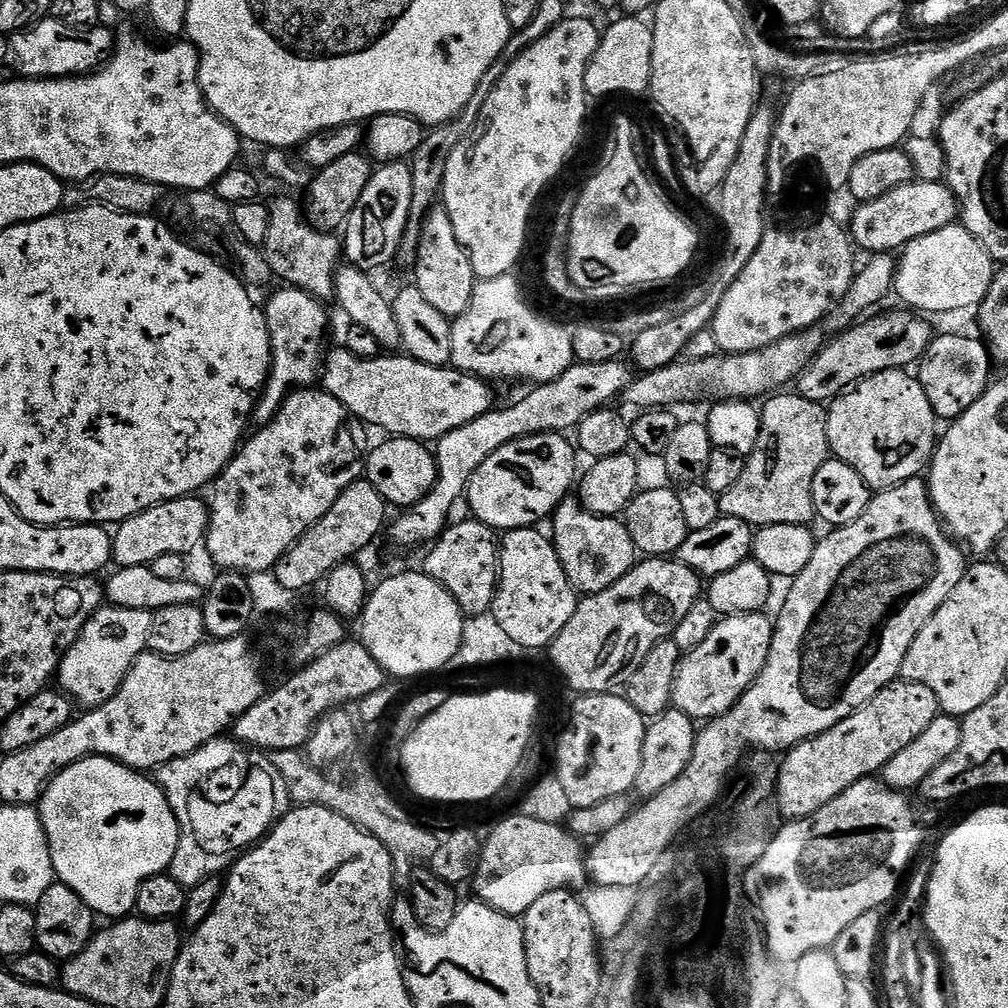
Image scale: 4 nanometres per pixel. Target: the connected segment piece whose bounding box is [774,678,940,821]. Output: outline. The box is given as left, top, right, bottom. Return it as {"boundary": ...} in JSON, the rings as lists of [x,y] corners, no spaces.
{"boundary":[[[903,678],[886,685],[873,700],[867,700],[857,712],[851,712],[845,720],[830,726],[830,730],[812,737],[811,740],[803,740],[795,748],[788,749],[786,755],[779,761],[776,773],[775,811],[779,815],[781,812],[785,821],[801,820],[814,815],[819,808],[838,798],[838,794],[854,786],[854,782],[883,773],[890,758],[894,758],[898,750],[910,746],[910,742],[914,742],[914,738],[918,738],[918,734],[922,734],[922,730],[926,730],[926,726],[934,722],[939,712],[940,703],[938,698],[934,698],[934,690]]]}

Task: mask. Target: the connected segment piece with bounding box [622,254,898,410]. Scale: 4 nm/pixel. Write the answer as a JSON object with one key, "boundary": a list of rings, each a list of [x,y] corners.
{"boundary":[[[876,254],[871,257],[868,265],[857,271],[852,279],[852,285],[841,298],[840,303],[824,317],[822,327],[815,326],[804,332],[795,332],[792,336],[782,338],[762,350],[753,352],[734,352],[717,354],[701,360],[681,358],[676,363],[662,370],[645,372],[633,379],[625,390],[623,403],[633,404],[636,410],[668,410],[672,404],[688,404],[691,400],[700,400],[703,396],[713,396],[713,401],[721,400],[751,400],[756,396],[765,397],[775,393],[783,384],[791,385],[800,371],[806,367],[816,353],[824,347],[826,335],[839,334],[853,322],[859,321],[865,314],[871,313],[875,304],[880,304],[893,291],[896,282],[897,257],[892,254]]]}

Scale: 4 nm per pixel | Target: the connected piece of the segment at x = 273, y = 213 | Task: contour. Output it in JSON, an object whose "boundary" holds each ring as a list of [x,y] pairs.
{"boundary":[[[278,196],[269,199],[268,213],[270,214],[269,233],[262,246],[264,256],[270,265],[270,270],[275,279],[282,279],[285,285],[301,288],[313,298],[321,302],[332,302],[336,298],[336,273],[342,262],[343,243],[335,233],[318,231],[305,218],[301,203],[288,196]]]}

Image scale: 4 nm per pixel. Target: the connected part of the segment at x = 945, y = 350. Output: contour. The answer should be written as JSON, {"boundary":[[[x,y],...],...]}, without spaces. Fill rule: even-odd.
{"boundary":[[[940,336],[930,342],[930,346],[918,361],[918,379],[937,421],[951,422],[958,419],[988,389],[993,379],[994,361],[983,339],[975,340],[972,336]]]}

